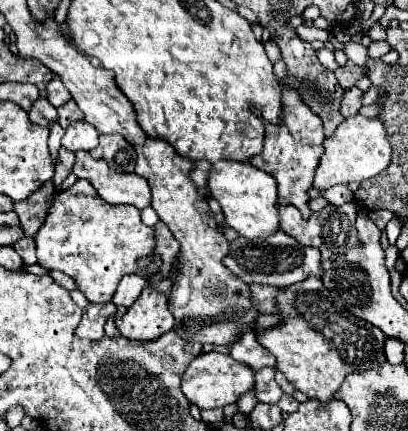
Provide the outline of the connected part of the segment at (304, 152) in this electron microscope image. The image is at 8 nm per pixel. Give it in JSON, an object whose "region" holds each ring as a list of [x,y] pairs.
{"region":[[[282,86],[282,122],[280,124],[264,122],[264,128],[266,128],[264,150],[256,154],[256,158],[250,158],[250,164],[274,176],[278,182],[280,200],[286,200],[286,204],[296,206],[300,214],[308,218],[310,208],[306,192],[312,186],[316,166],[324,152],[322,148],[324,126],[320,122],[320,116],[312,114],[312,110],[308,110],[308,106],[300,102],[300,94],[296,94],[296,90],[288,90],[286,86]]]}

